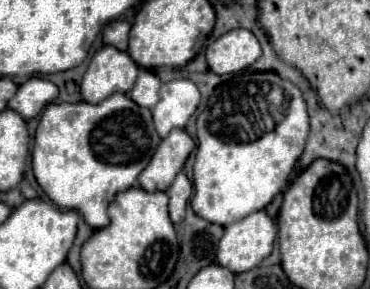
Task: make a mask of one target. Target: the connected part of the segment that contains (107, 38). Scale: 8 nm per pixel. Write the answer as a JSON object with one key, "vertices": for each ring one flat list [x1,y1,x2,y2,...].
{"vertices":[[111,21,105,25,103,29,103,43,105,45,113,45,121,51,127,51,127,37,129,37,129,29,131,25,127,21]]}

